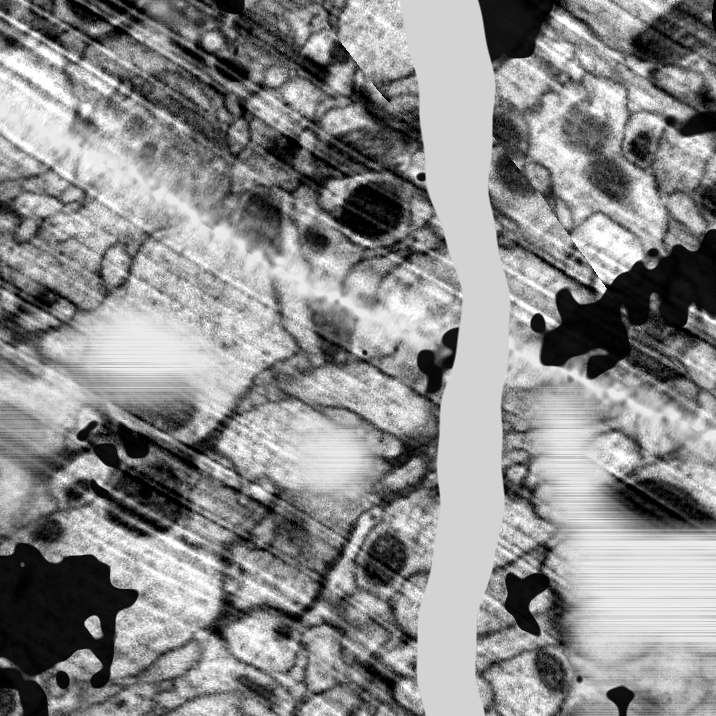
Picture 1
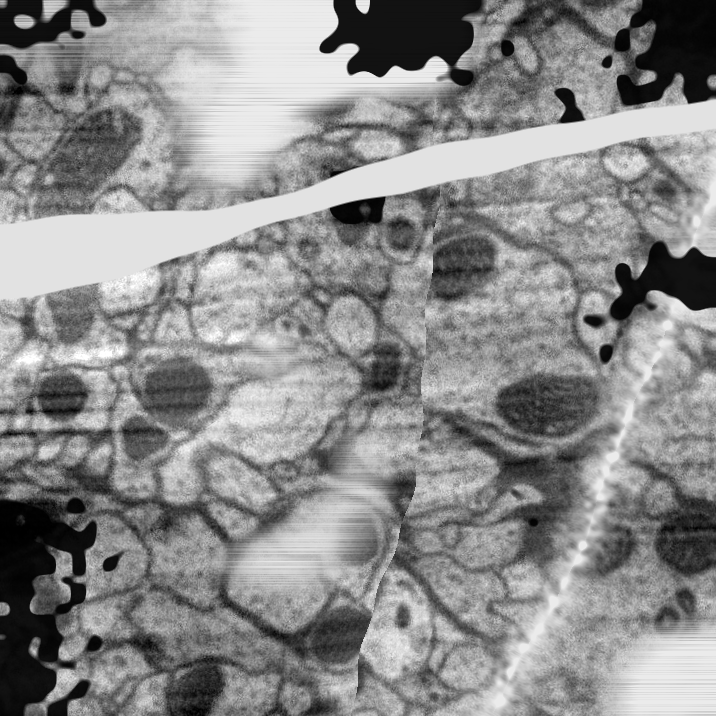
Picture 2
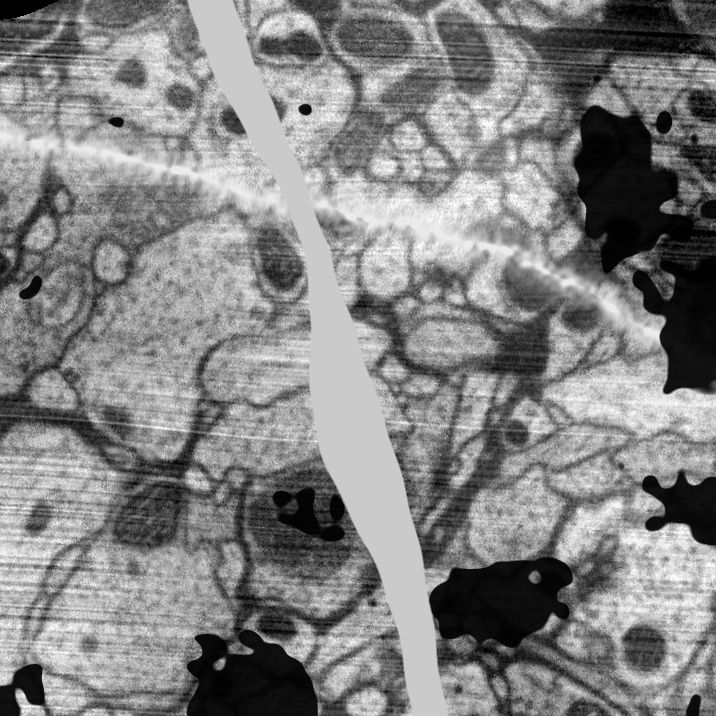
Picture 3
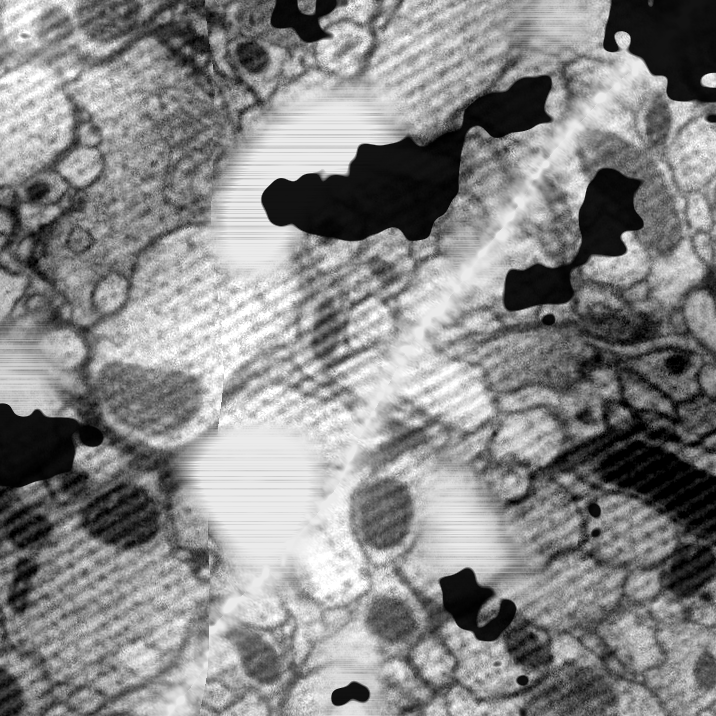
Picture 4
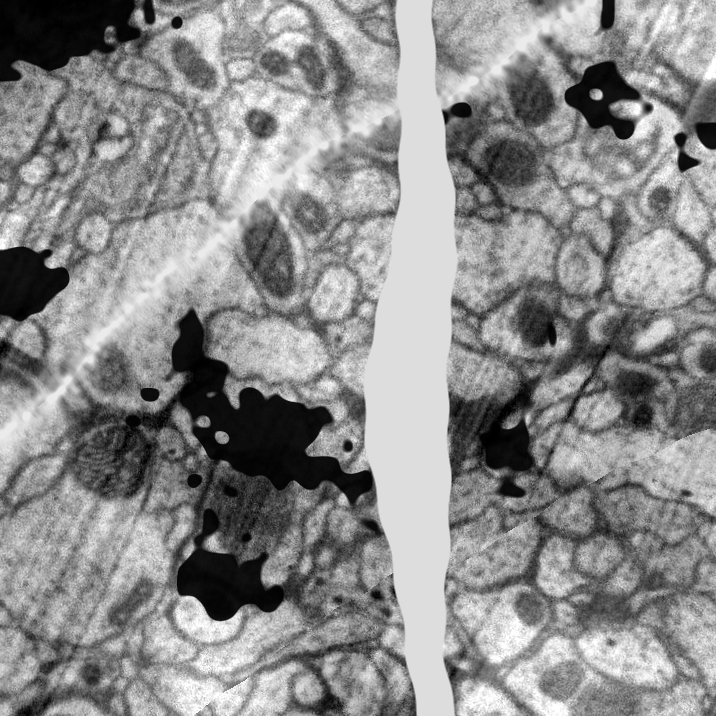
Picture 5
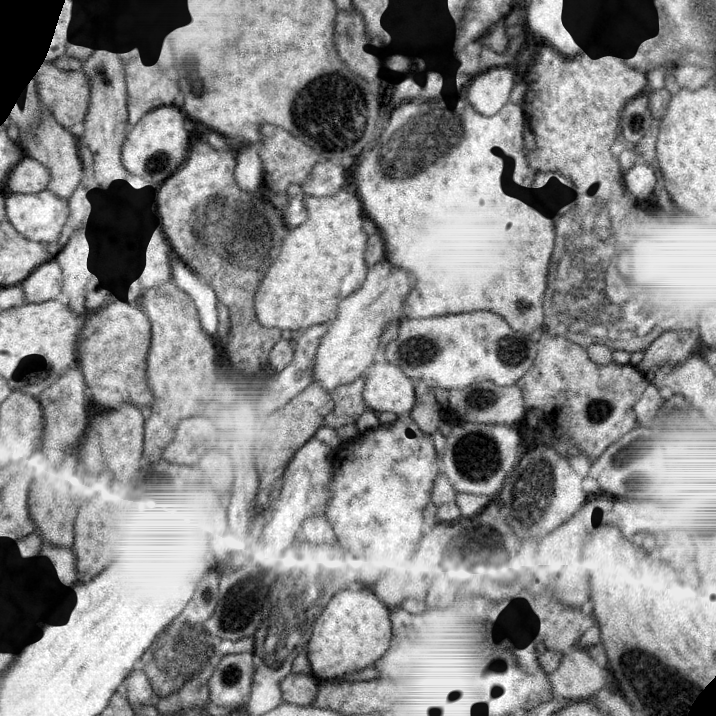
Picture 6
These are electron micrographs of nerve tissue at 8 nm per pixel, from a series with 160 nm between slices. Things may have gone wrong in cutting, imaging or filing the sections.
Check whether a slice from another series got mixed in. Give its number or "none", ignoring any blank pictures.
none

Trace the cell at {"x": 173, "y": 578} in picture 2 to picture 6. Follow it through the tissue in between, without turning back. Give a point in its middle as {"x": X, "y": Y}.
{"x": 114, "y": 441}

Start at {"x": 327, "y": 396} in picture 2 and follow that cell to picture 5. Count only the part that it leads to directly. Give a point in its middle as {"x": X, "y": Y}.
{"x": 273, "y": 347}

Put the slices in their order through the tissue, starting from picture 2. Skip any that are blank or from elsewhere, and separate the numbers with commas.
2, 4, 1, 6, 5, 3

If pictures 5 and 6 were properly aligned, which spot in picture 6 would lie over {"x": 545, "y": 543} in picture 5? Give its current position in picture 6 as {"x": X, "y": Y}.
{"x": 105, "y": 409}

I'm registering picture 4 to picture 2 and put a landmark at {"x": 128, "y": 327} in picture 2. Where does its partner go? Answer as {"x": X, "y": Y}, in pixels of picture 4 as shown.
{"x": 606, "y": 305}

